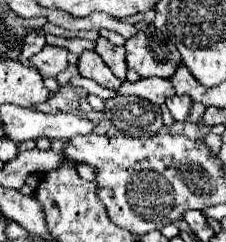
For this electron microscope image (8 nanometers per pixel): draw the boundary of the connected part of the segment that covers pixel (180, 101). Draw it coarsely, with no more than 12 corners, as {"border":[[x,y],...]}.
{"border":[[169,97],[165,105],[177,121],[189,117],[191,97]]}

